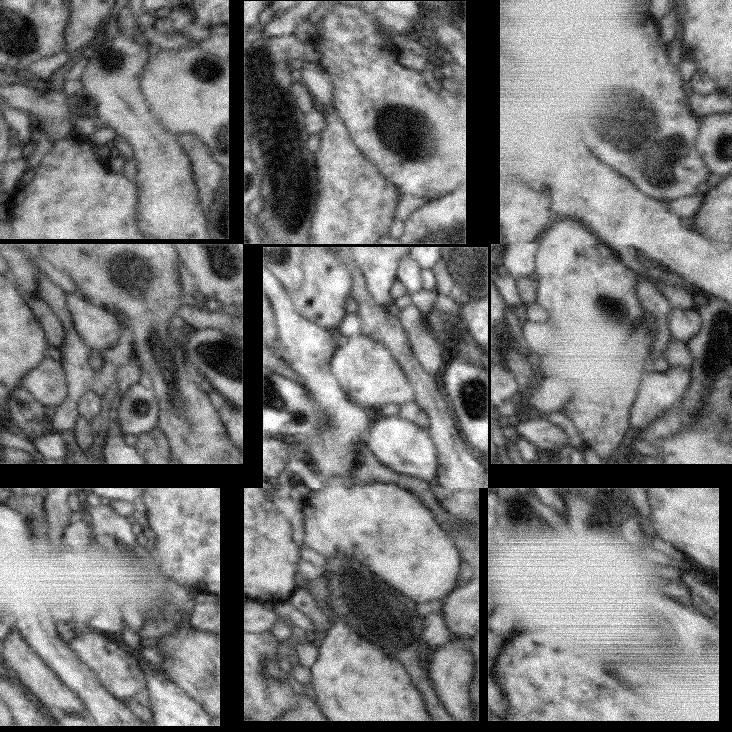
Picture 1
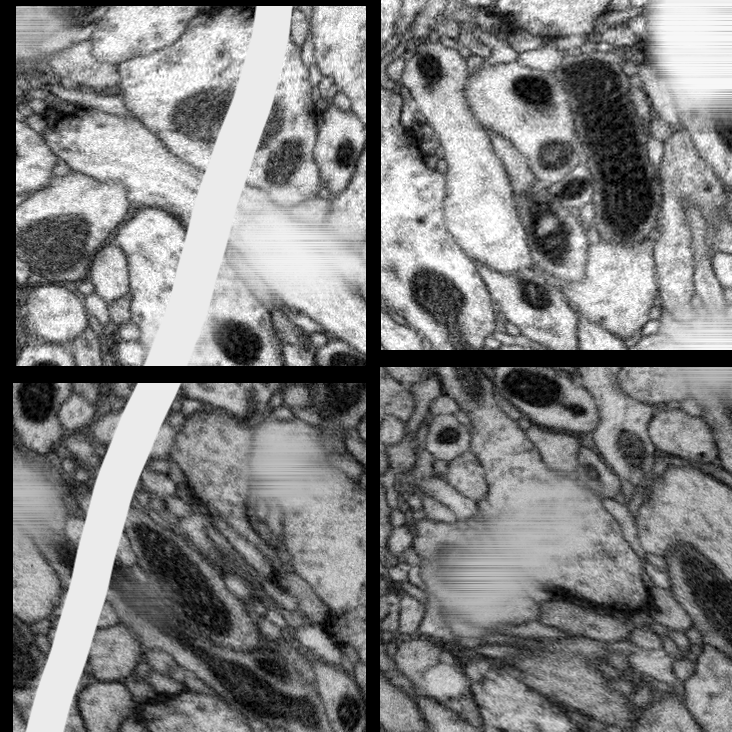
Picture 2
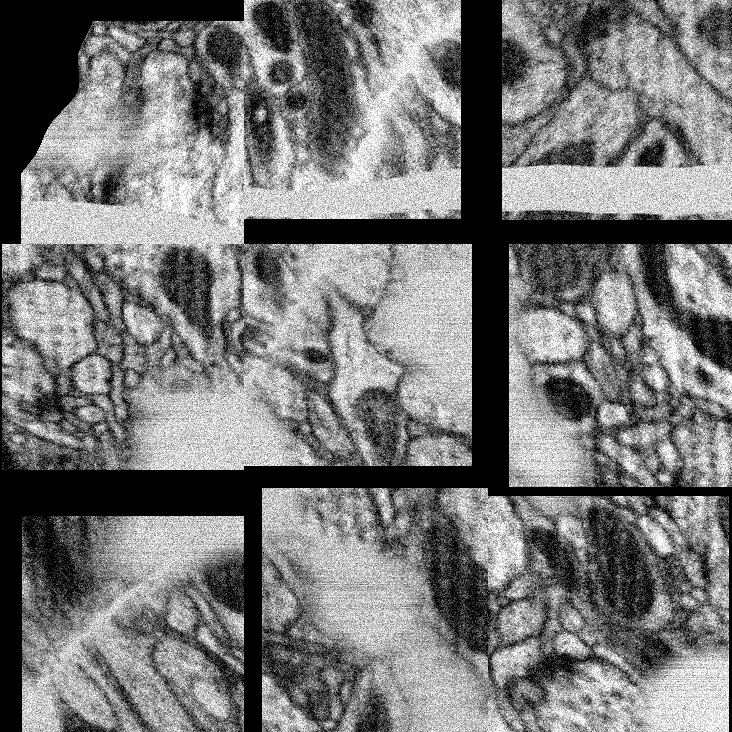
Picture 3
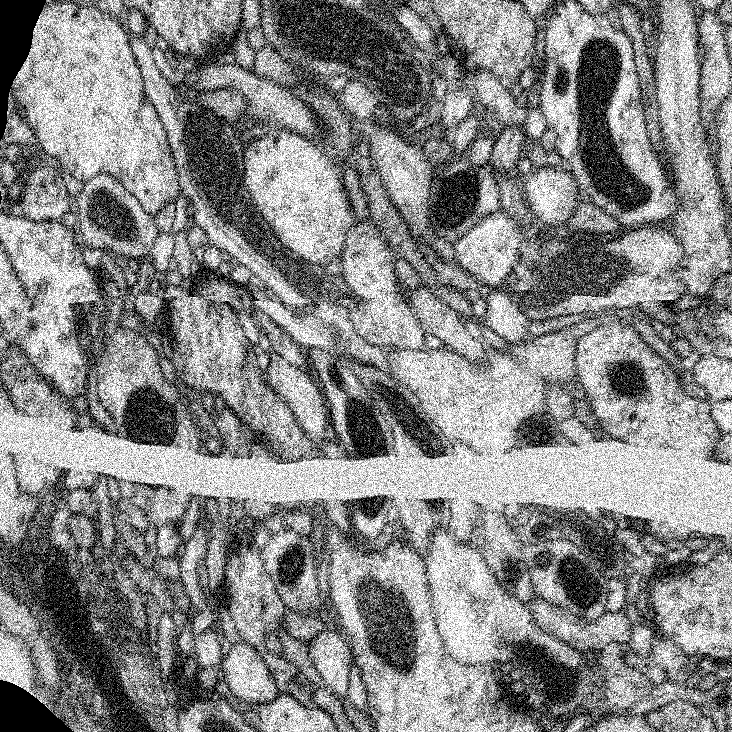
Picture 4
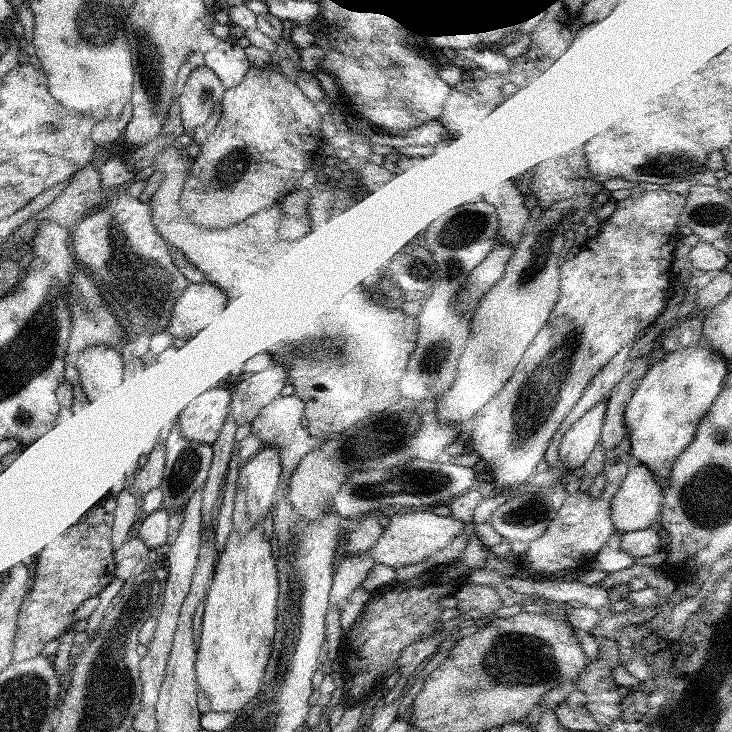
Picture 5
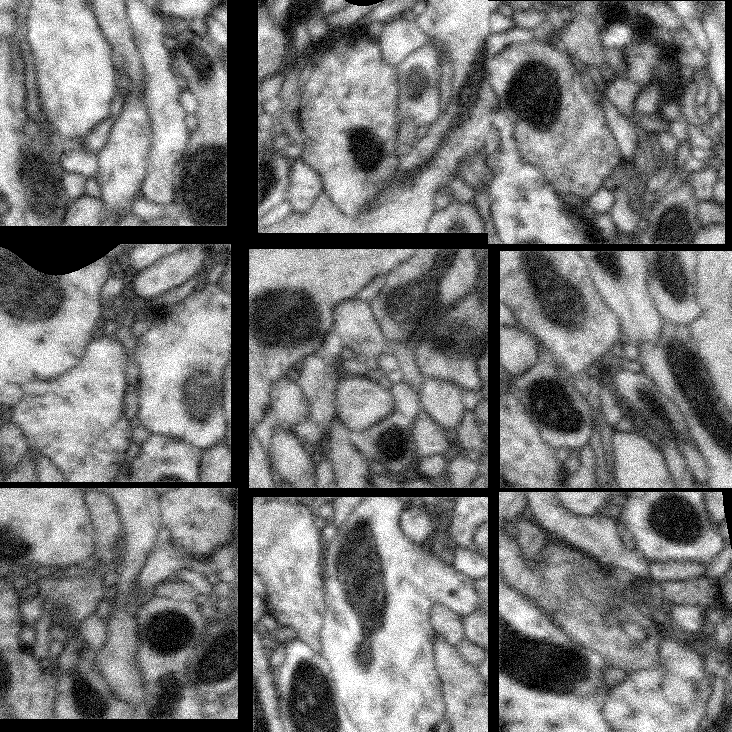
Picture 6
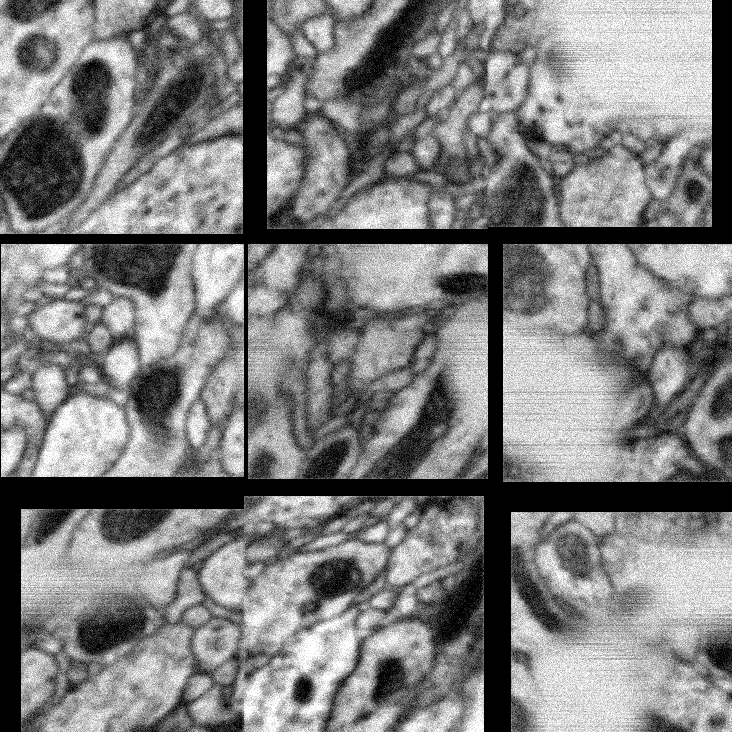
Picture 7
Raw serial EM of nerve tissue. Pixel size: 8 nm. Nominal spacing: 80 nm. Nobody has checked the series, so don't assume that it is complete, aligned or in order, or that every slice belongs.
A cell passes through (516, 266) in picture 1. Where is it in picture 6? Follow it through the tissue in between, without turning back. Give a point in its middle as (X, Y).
(440, 399)

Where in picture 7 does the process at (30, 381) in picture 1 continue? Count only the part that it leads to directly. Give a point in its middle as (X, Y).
(213, 643)

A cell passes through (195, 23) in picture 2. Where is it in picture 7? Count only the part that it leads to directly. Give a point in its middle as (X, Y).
(640, 319)

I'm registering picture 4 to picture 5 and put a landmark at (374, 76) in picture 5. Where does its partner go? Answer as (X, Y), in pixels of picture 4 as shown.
(712, 605)

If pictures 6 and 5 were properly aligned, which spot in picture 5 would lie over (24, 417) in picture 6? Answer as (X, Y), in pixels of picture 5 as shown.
(81, 157)

